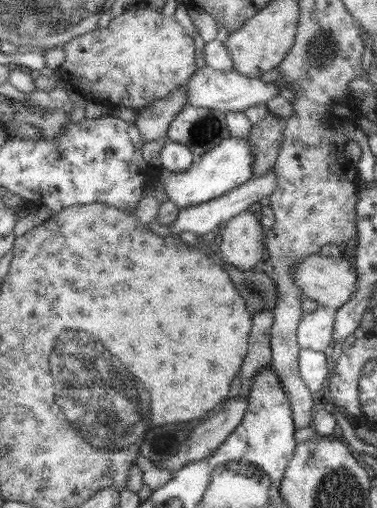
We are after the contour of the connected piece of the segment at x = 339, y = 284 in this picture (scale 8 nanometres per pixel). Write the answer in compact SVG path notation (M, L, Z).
M312 254L293 267L293 280L305 297L334 311L355 290L355 269L347 257Z

